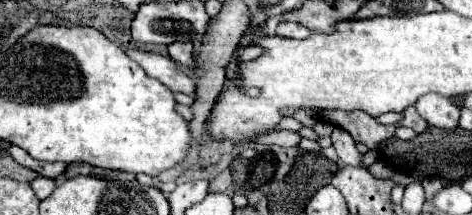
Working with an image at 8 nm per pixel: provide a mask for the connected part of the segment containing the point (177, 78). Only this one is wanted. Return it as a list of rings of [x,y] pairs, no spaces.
[[[125,49],[125,53],[133,61],[137,61],[149,77],[161,81],[171,91],[181,91],[181,93],[193,97],[193,79],[173,59],[153,53],[153,51],[141,51],[141,49]]]

